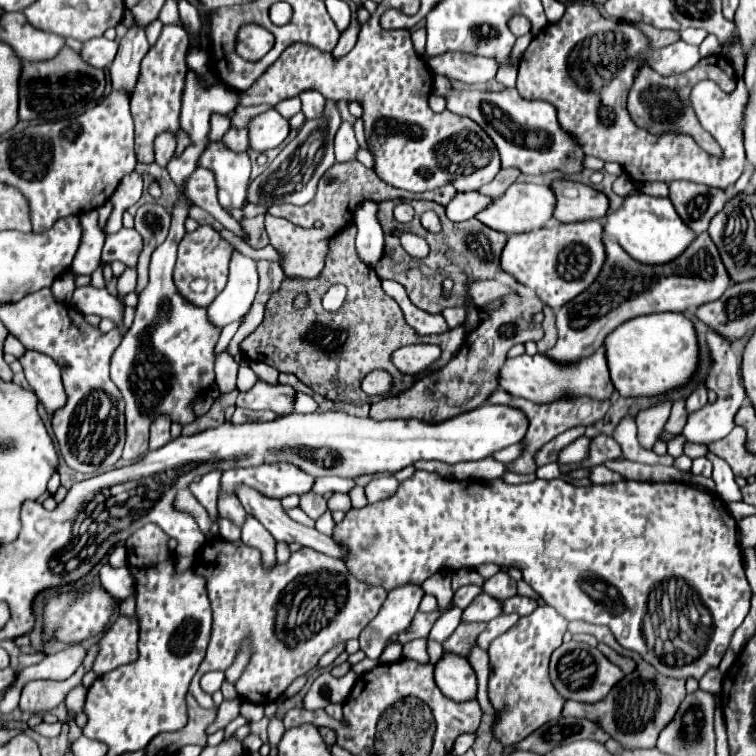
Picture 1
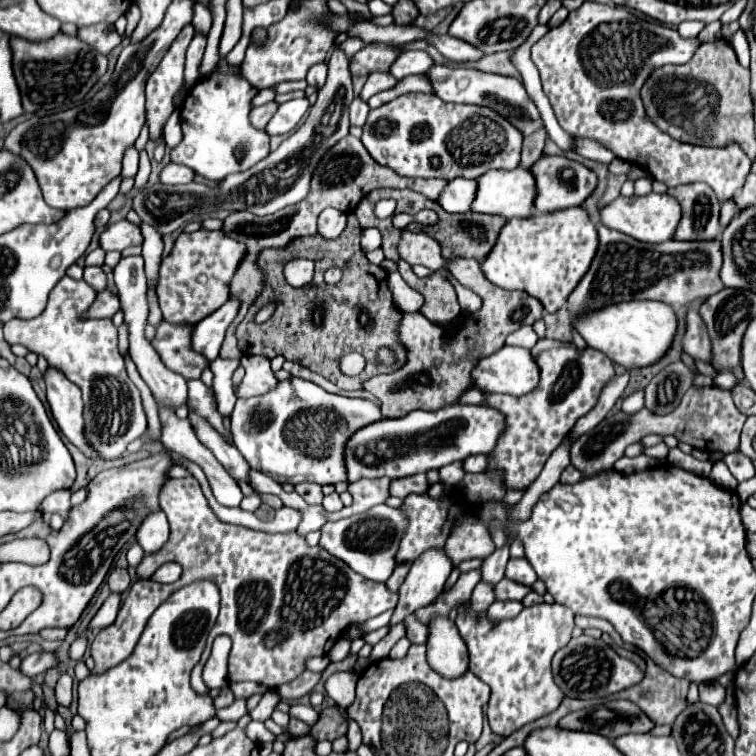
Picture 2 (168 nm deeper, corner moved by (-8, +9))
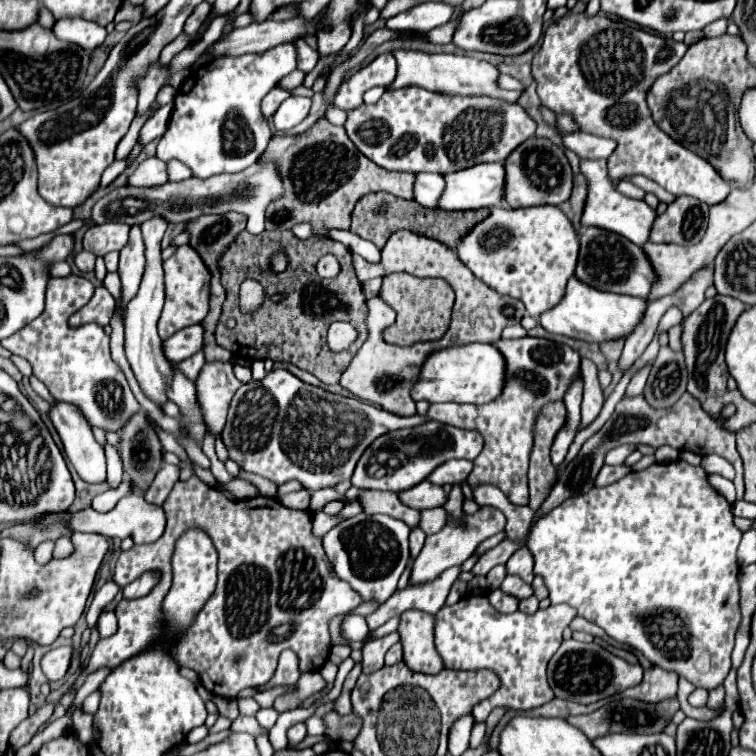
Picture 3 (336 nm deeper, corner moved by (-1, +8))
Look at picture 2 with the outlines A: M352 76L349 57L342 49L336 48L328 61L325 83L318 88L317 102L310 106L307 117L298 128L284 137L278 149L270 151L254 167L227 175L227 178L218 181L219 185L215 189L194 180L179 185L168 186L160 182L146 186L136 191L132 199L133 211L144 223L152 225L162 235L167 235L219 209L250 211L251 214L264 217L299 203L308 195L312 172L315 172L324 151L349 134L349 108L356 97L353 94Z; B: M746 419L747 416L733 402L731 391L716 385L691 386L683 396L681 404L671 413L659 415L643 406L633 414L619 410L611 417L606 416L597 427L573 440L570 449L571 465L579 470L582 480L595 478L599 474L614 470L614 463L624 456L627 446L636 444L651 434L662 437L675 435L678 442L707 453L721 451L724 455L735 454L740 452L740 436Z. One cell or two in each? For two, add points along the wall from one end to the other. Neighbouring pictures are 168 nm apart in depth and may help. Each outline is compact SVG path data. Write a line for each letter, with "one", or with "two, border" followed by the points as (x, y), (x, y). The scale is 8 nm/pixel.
A: one
B: one

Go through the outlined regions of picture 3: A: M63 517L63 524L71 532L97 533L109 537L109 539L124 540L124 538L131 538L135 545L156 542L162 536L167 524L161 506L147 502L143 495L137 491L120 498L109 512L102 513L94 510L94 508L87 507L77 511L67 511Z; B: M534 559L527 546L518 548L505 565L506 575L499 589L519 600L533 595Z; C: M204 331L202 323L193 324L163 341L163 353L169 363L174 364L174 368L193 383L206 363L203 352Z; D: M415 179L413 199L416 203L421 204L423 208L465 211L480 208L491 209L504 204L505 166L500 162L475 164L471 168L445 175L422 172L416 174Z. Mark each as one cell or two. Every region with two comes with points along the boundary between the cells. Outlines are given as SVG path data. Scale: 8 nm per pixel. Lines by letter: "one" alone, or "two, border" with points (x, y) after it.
A: one
B: two, border (506, 574), (517, 575), (531, 585)
C: two, border (202, 350), (188, 357), (174, 364)
D: two, border (444, 175), (444, 189), (438, 203), (440, 207)

